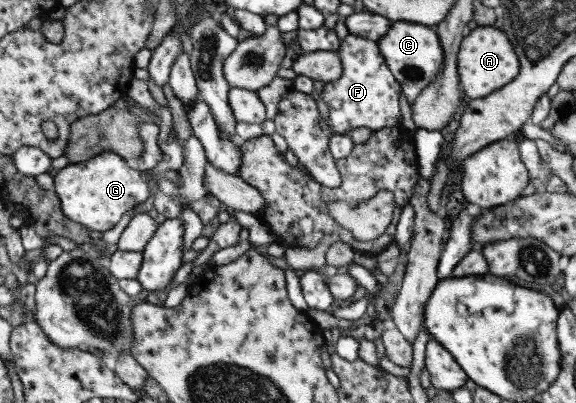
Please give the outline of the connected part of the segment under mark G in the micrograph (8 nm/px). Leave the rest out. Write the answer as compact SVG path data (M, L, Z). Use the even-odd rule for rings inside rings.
M101 152L86 162L62 167L52 176L52 190L59 199L65 218L85 226L88 230L103 232L113 228L119 218L149 197L147 183L138 171L131 170L117 154Z

